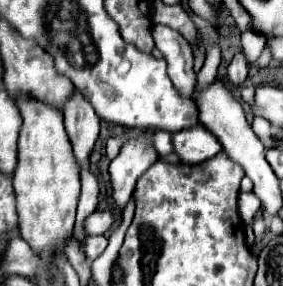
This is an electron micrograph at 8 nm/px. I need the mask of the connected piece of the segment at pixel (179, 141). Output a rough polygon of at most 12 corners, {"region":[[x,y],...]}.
{"region":[[197,125],[173,135],[181,163],[201,163],[221,151],[219,141]]}

